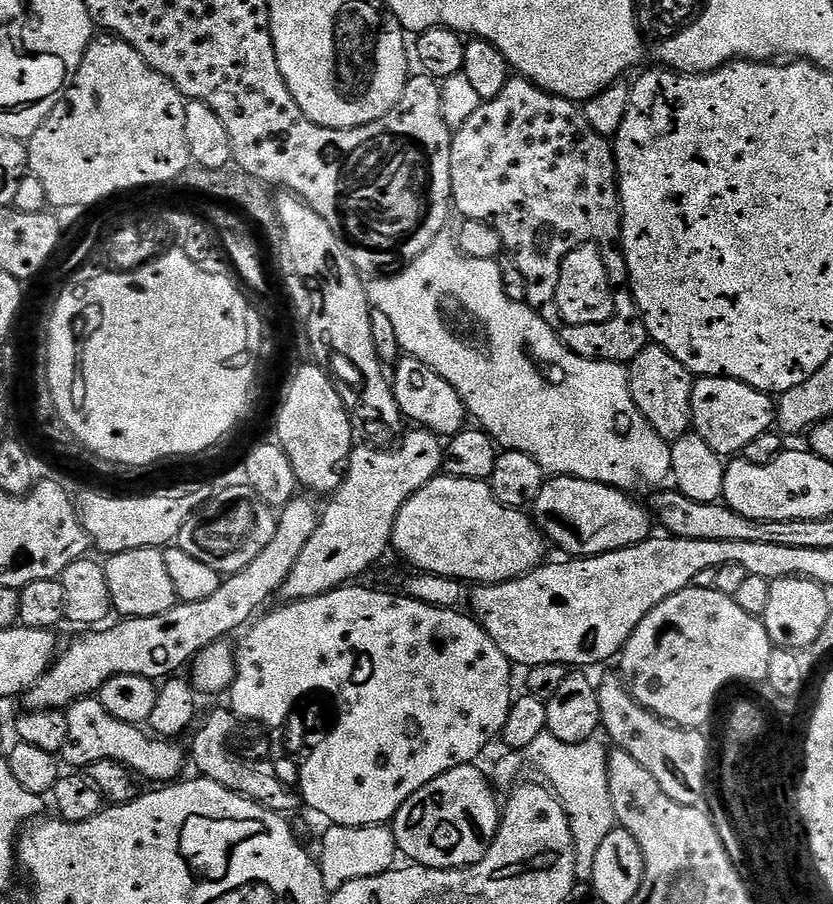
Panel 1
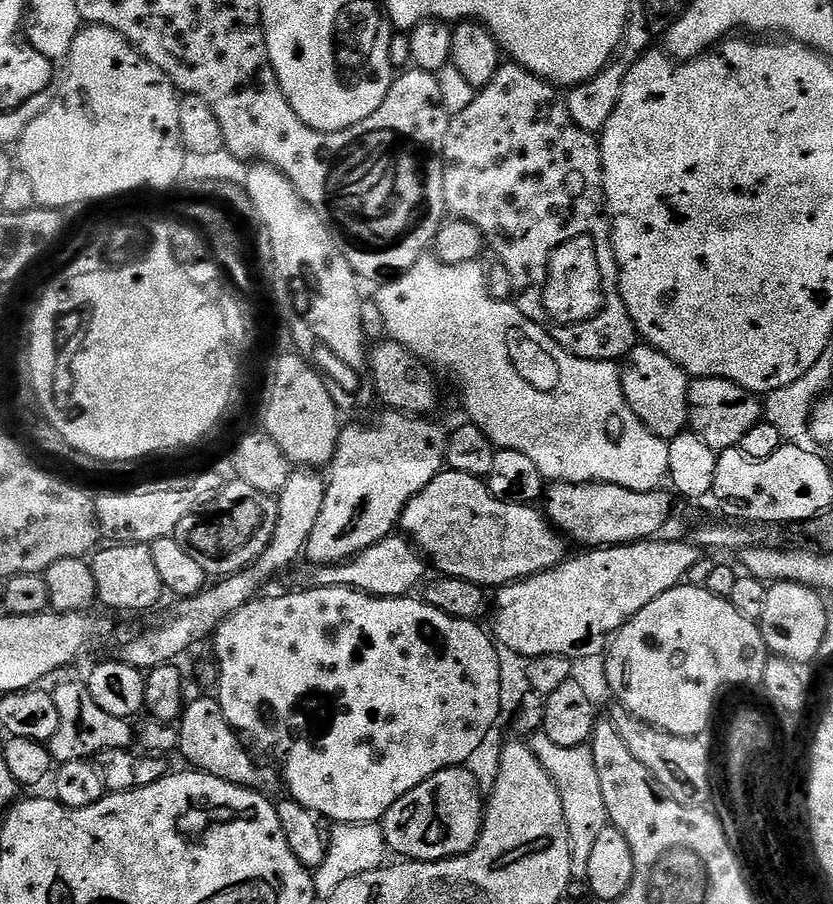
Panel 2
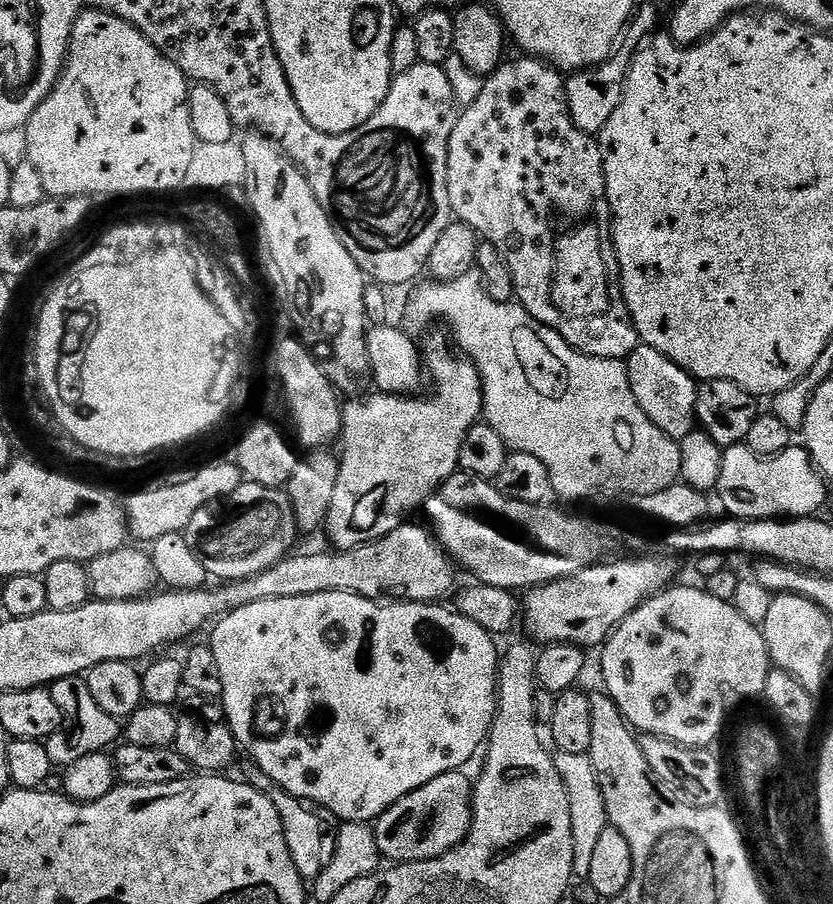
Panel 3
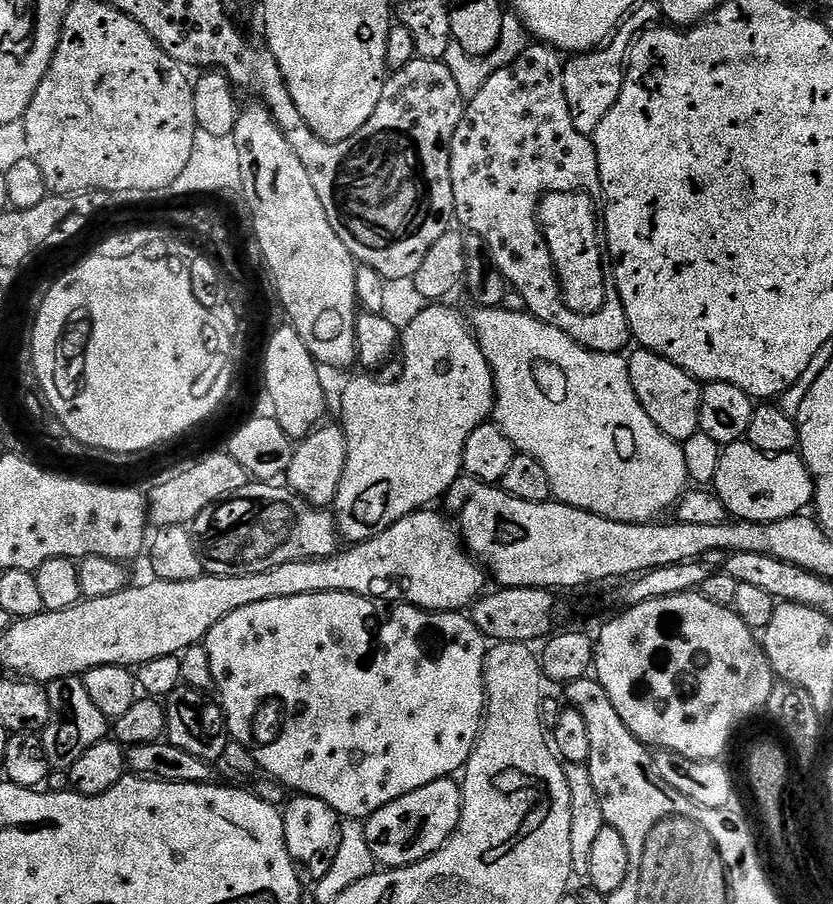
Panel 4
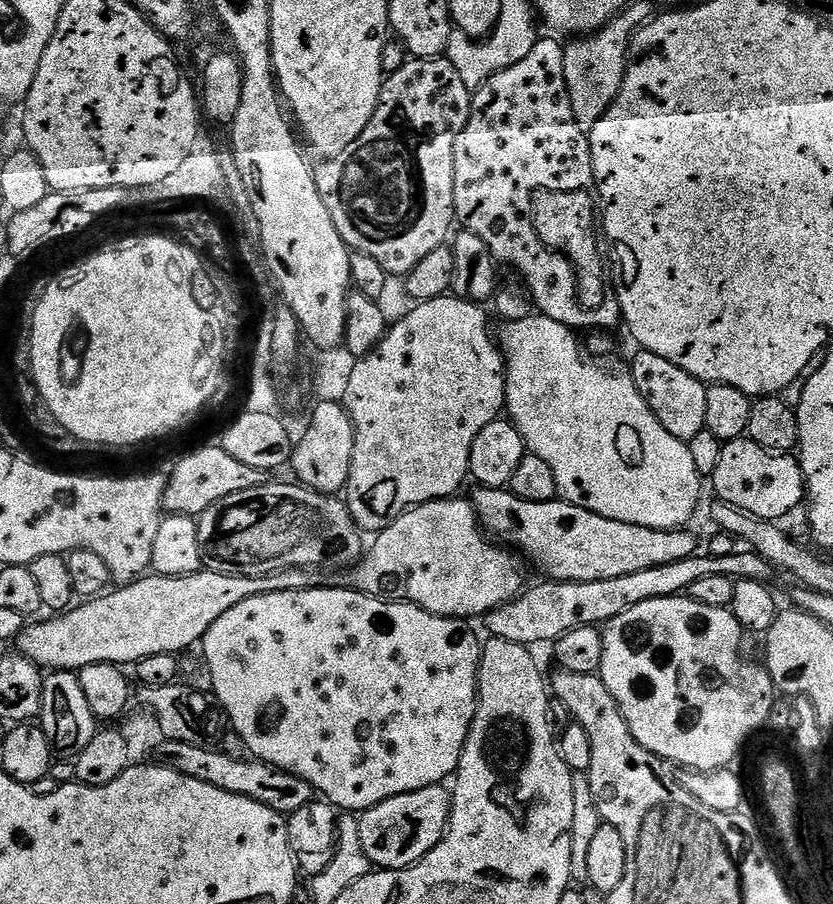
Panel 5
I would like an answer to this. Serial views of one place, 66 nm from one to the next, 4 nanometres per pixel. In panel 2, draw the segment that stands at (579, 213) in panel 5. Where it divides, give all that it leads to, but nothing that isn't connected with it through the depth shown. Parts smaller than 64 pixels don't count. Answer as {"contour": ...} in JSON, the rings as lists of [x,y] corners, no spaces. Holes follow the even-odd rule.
{"contour":[[[579,236],[571,239],[570,242],[563,243],[556,248],[551,256],[550,273],[544,283],[543,300],[549,319],[561,327],[577,327],[587,324],[594,317],[599,316],[606,306],[606,296],[604,300],[604,268],[600,257],[600,250],[597,241],[591,236]]]}

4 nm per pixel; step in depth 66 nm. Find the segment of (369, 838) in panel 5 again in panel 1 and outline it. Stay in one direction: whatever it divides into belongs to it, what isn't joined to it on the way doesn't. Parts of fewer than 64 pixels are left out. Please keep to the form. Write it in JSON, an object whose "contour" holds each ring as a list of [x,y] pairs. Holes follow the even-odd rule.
{"contour":[[[475,763],[463,764],[438,778],[434,778],[422,790],[418,790],[397,810],[390,821],[390,827],[396,847],[401,853],[409,856],[413,865],[421,868],[468,868],[481,860],[491,844],[496,831],[500,829],[502,815],[501,805],[496,805],[497,793],[490,783],[489,777],[476,769]]]}

